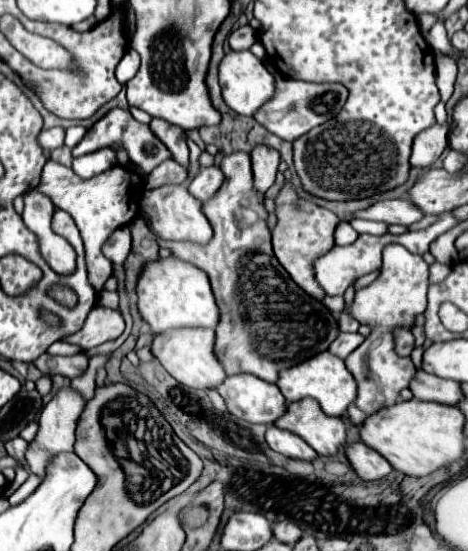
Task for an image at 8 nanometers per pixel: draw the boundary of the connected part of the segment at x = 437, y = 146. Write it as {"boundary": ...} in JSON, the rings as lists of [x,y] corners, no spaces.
{"boundary":[[[439,122],[419,132],[413,140],[411,166],[417,168],[431,166],[447,148],[447,134],[449,134],[449,124],[439,124]]]}

